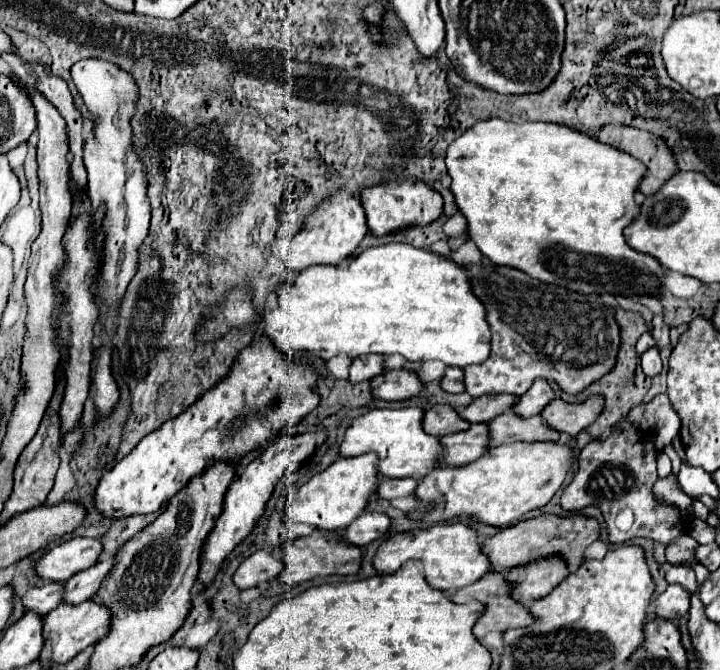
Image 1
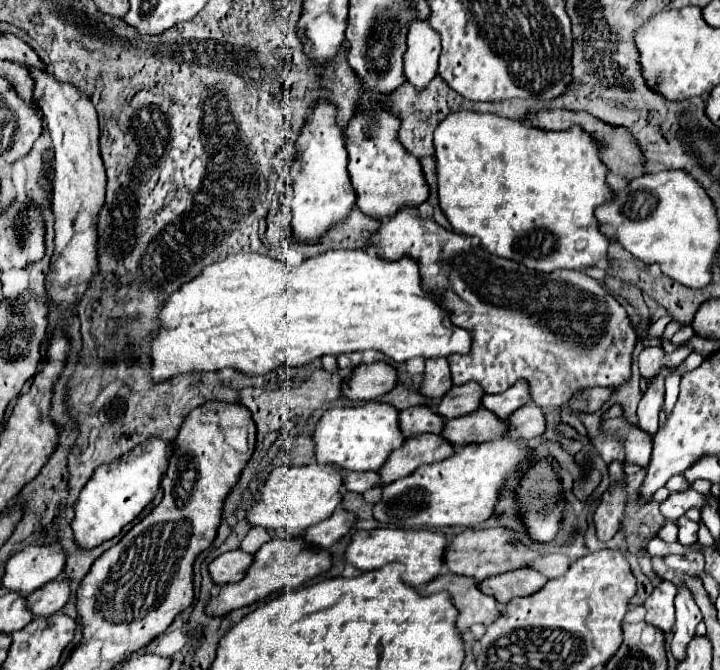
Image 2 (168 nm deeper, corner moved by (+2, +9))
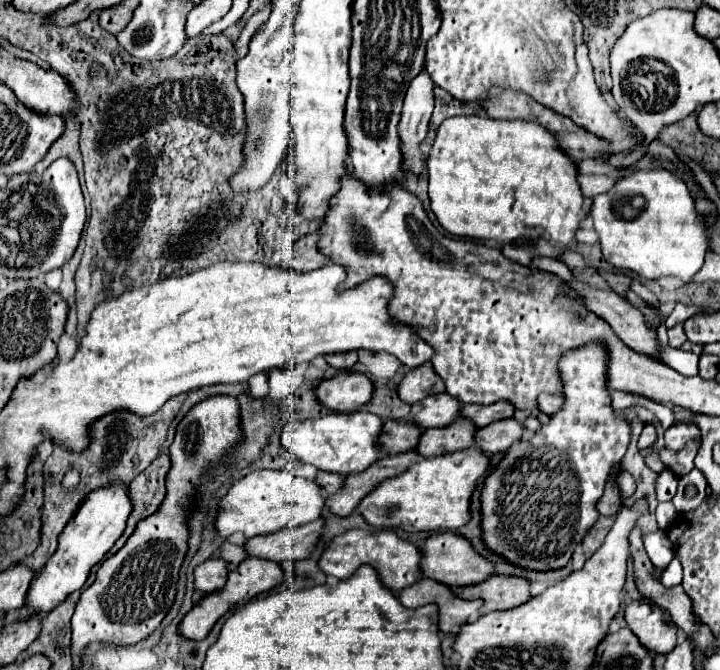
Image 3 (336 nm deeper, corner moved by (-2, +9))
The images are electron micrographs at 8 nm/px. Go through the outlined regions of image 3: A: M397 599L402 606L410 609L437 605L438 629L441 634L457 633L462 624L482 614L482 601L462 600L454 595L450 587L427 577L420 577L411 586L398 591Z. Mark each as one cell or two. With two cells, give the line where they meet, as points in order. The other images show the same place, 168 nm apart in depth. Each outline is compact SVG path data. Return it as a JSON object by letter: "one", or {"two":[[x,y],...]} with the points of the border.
{"A":"one"}

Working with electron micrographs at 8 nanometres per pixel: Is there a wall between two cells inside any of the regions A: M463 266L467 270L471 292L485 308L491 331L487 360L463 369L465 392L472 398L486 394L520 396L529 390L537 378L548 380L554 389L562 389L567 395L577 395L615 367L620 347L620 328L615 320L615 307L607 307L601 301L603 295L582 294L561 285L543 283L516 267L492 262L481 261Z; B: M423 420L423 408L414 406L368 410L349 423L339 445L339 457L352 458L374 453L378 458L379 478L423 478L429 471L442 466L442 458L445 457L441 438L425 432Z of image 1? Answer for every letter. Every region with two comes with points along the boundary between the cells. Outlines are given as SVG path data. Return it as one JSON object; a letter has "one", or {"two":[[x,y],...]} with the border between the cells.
{"A":"one","B":"one"}

